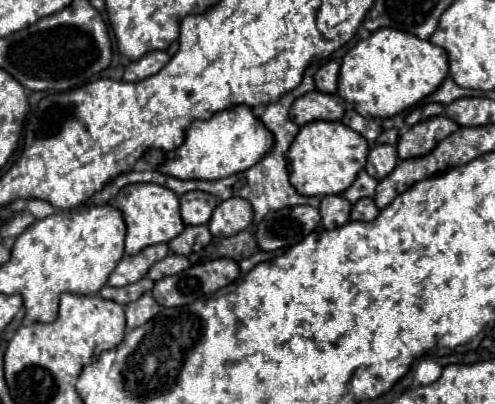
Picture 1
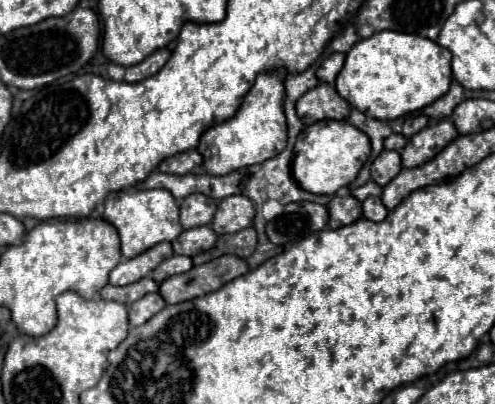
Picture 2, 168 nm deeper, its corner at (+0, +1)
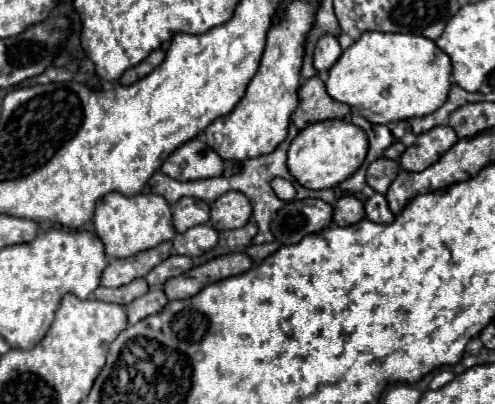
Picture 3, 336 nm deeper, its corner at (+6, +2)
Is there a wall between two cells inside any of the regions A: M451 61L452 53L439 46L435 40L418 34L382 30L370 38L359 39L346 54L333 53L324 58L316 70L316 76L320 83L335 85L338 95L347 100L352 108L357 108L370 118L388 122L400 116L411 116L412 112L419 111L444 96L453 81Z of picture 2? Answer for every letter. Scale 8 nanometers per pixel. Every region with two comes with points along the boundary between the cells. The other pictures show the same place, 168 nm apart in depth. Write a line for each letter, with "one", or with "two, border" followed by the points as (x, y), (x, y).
A: two, border (345, 54), (343, 65), (334, 80), (335, 84)

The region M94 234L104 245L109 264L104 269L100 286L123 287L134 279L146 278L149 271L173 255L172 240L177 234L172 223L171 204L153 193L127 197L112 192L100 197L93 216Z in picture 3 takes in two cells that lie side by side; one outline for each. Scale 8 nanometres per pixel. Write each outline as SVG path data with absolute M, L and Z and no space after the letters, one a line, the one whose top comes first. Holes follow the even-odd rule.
M117 192L108 193L96 202L92 221L94 234L102 241L108 259L137 255L163 241L173 240L177 234L172 223L171 204L153 193L140 192L131 197Z
M169 240L163 241L152 249L140 251L137 255L131 255L131 257L111 258L101 275L100 286L108 288L123 287L134 279L146 278L153 267L173 254L172 240Z

